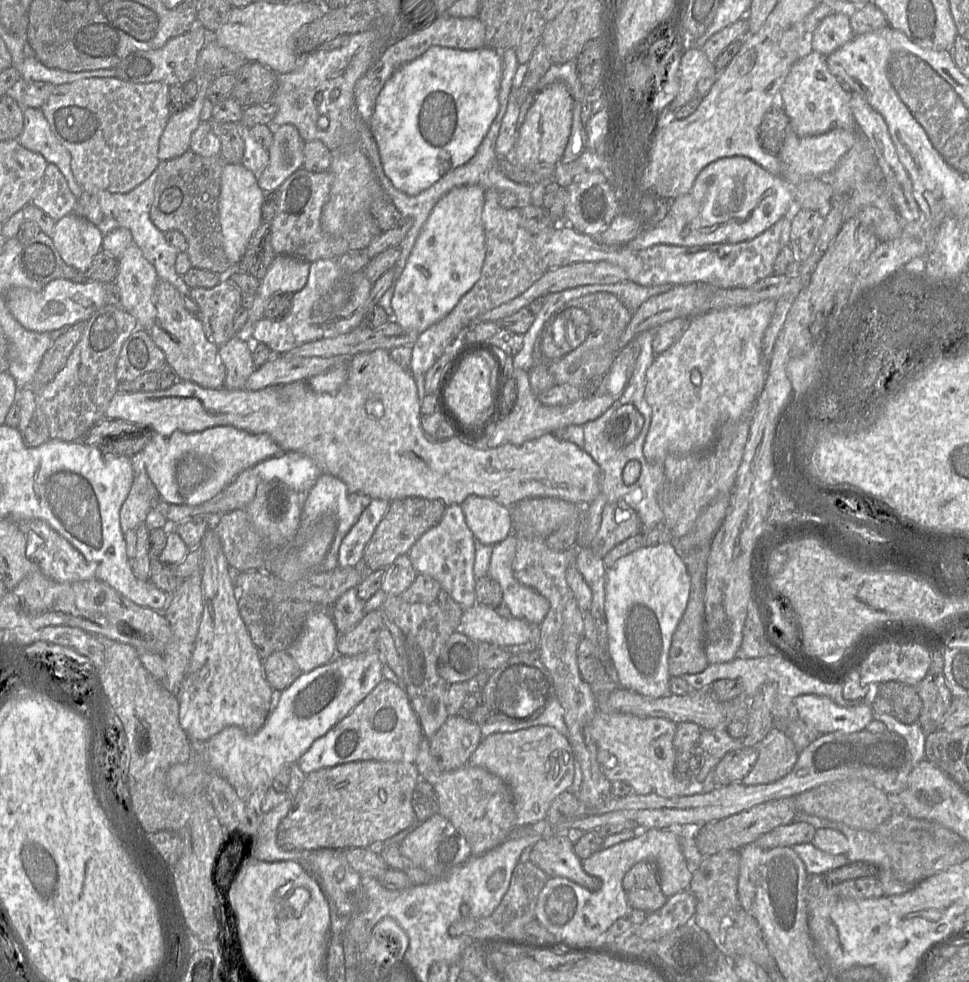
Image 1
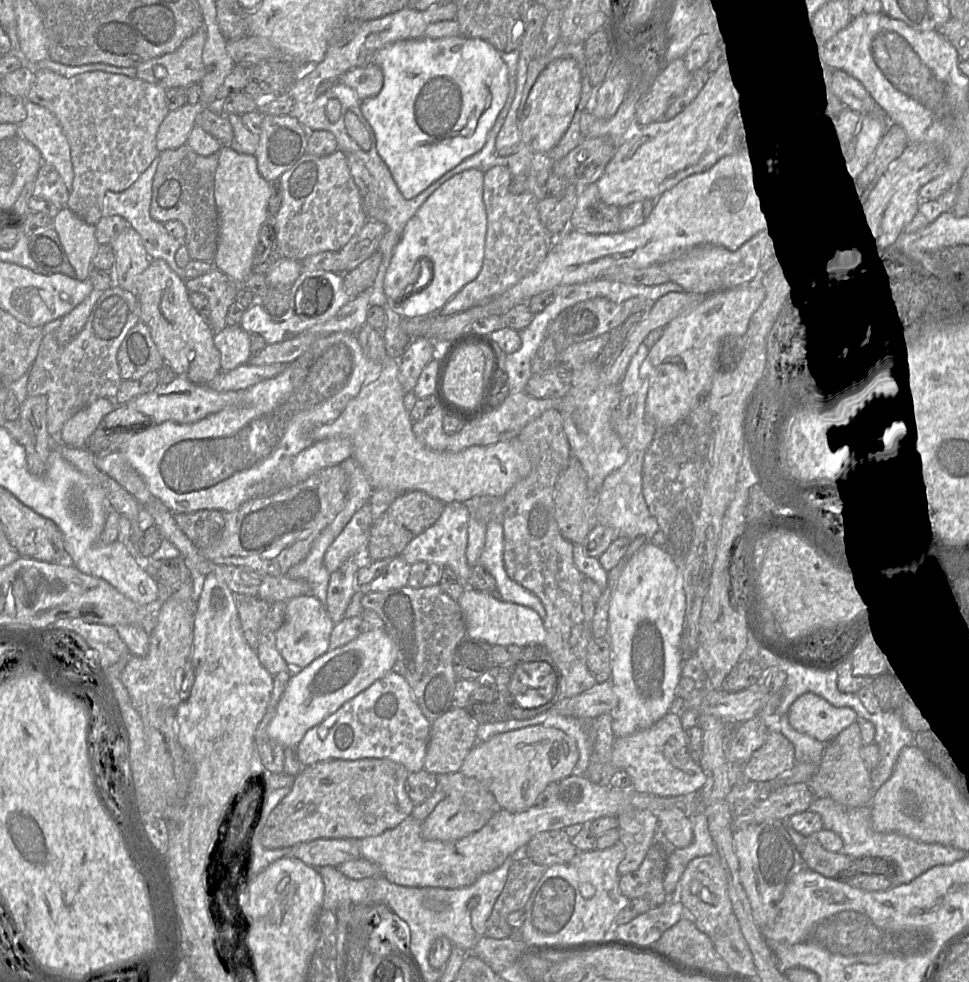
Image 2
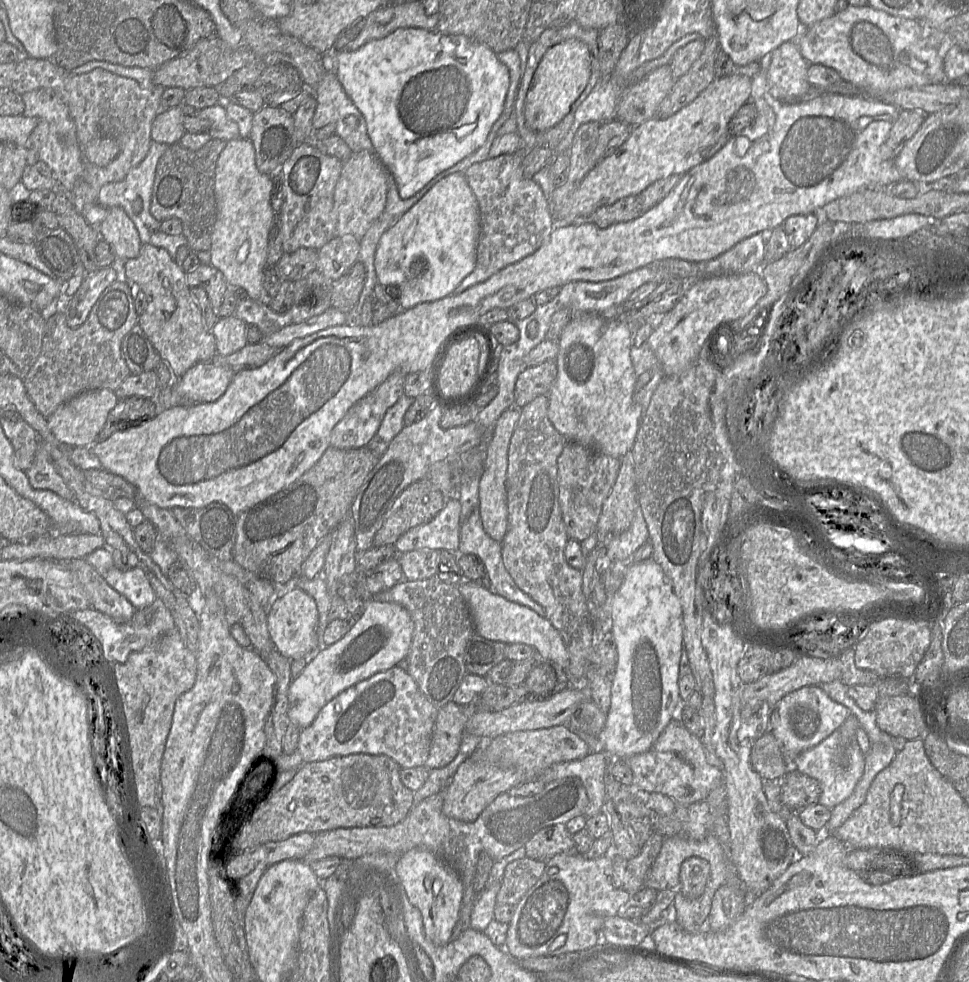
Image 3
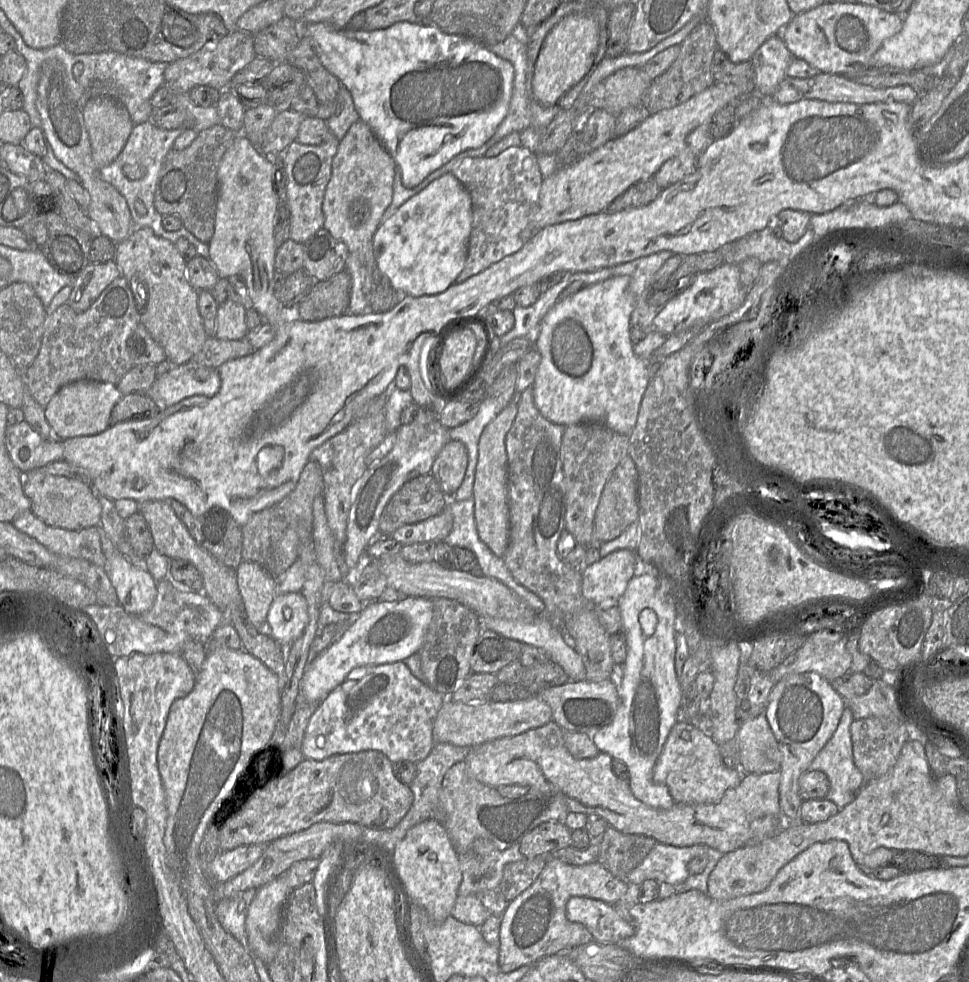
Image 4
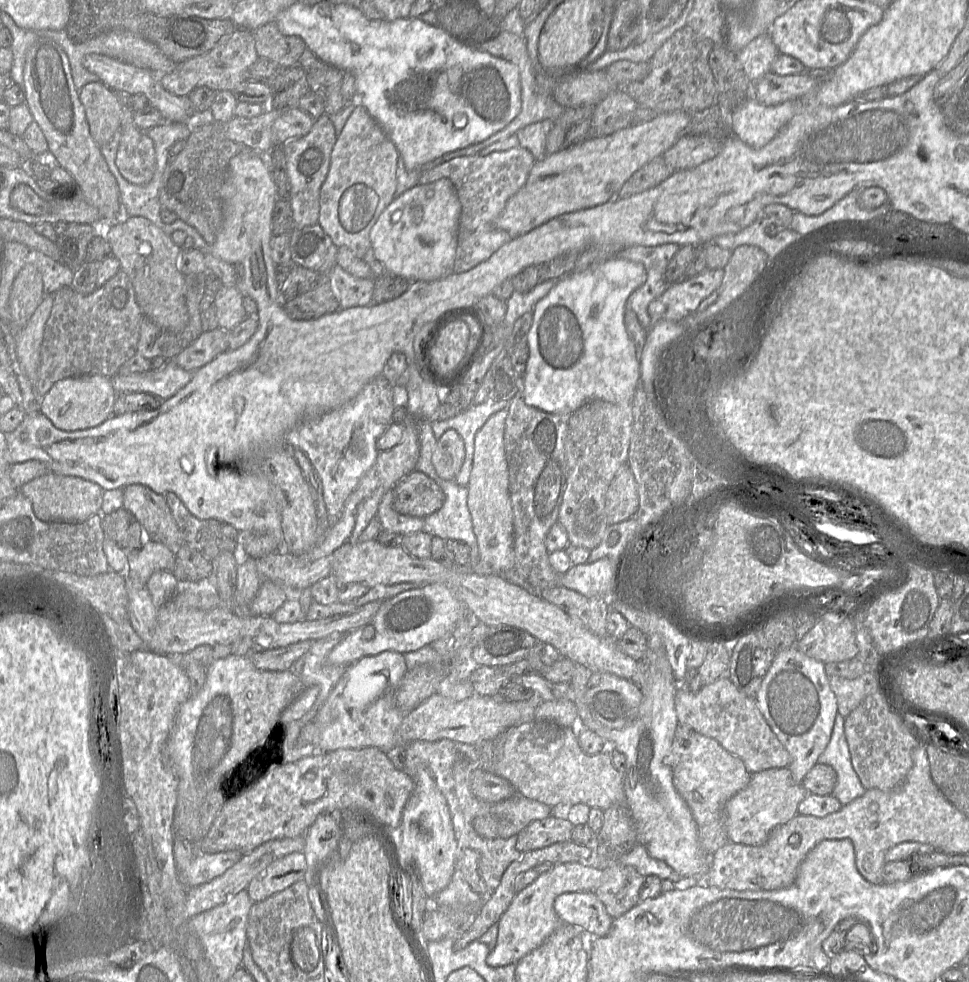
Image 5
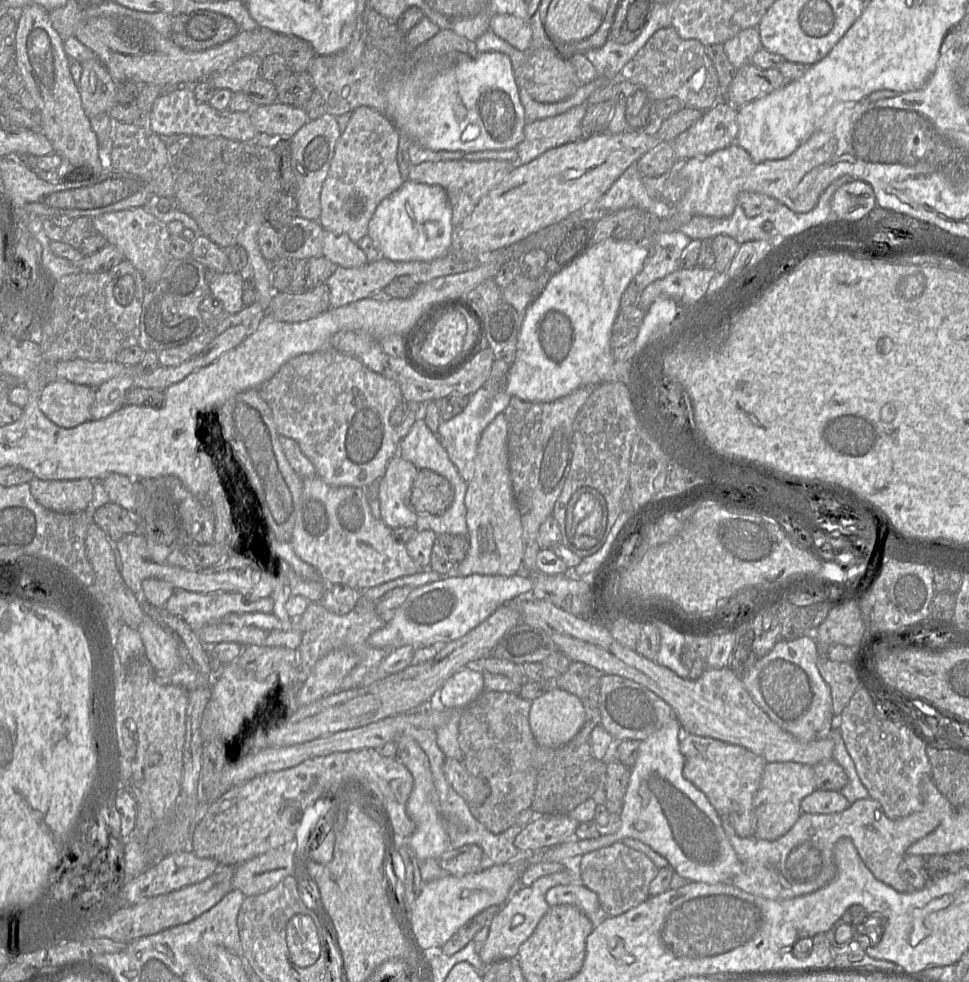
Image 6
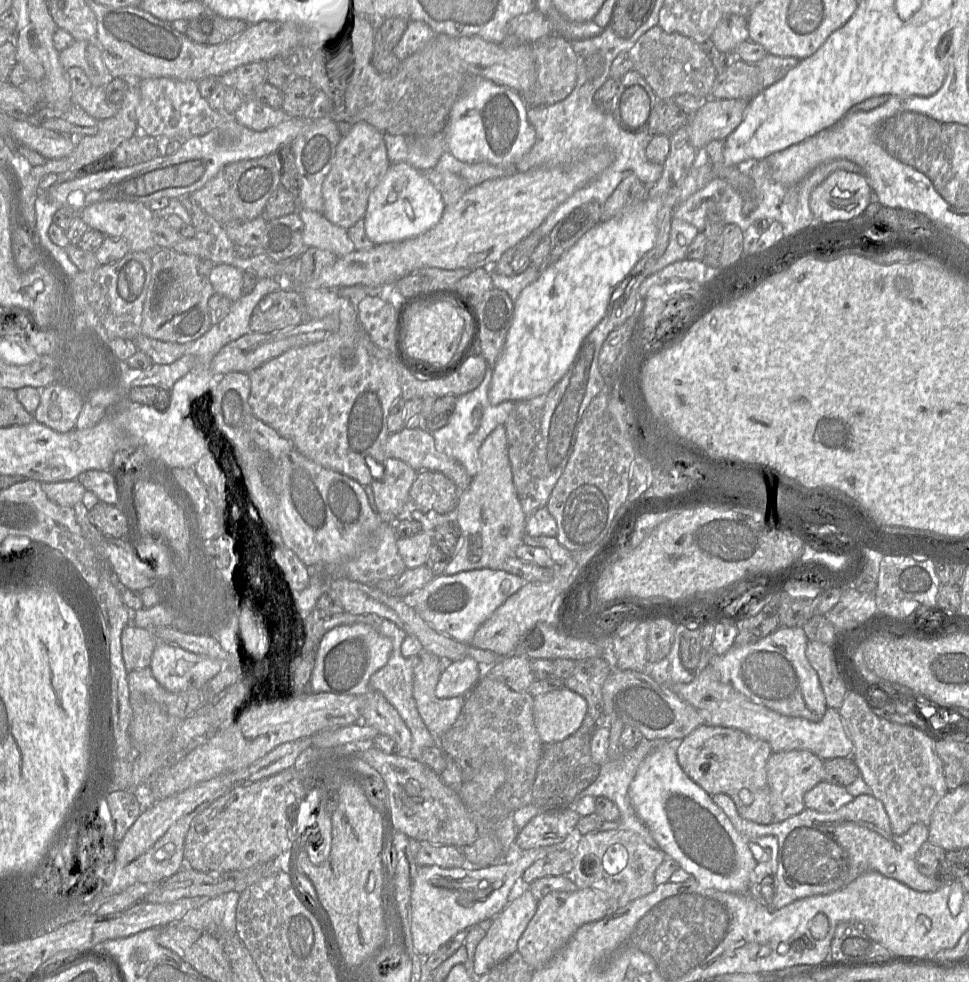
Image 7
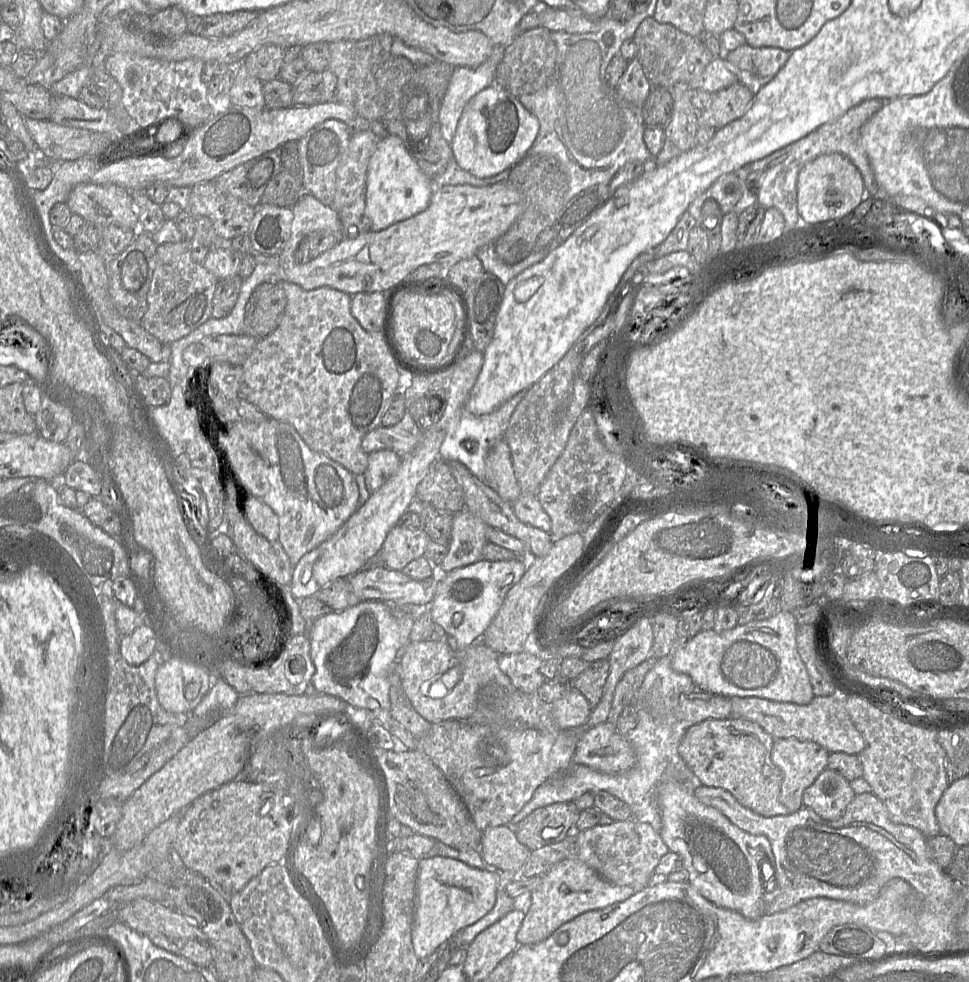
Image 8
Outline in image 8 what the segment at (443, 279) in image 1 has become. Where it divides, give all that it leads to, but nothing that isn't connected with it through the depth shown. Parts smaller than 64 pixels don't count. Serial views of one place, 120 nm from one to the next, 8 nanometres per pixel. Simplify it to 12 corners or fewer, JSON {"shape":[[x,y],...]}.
{"shape":[[400,138],[378,140],[366,214],[384,230],[423,212],[433,179]]}

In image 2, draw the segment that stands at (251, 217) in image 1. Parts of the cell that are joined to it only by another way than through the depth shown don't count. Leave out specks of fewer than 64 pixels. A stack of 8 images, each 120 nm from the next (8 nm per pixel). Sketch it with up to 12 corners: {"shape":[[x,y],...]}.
{"shape":[[222,146],[213,265],[252,273],[270,183],[256,156]]}

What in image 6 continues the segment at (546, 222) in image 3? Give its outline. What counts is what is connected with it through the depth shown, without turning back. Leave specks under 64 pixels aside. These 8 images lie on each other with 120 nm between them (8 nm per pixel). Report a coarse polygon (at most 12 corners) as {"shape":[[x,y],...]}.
{"shape":[[503,160],[424,162],[408,179],[440,185],[459,226],[513,169]]}

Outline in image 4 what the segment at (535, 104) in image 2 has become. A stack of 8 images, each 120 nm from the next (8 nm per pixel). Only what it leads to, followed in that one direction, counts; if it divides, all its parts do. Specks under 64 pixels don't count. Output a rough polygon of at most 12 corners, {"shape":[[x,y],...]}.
{"shape":[[568,14],[546,35],[532,80],[553,106],[590,76],[593,17]]}

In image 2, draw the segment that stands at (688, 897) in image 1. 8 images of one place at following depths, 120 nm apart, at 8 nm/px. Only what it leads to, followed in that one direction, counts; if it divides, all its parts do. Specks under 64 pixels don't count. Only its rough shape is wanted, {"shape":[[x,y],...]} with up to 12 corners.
{"shape":[[668,900],[632,921],[613,925],[607,936],[653,946],[684,916]]}

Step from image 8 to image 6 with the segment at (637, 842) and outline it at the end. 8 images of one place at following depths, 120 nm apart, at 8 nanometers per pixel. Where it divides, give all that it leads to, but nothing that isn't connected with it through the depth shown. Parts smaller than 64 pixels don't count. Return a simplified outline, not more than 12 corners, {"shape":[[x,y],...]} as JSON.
{"shape":[[620,841],[583,855],[603,917],[650,897],[659,868]]}

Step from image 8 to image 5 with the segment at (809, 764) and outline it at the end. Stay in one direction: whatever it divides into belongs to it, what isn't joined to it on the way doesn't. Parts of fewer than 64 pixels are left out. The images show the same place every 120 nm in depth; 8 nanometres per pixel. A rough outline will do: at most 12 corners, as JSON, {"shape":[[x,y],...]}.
{"shape":[[788,767],[725,804],[729,842],[765,843],[807,795]]}

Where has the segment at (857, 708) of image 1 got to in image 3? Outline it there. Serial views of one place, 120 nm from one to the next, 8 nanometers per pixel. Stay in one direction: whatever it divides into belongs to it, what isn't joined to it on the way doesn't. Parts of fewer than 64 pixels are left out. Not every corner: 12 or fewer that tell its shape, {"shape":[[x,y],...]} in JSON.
{"shape":[[818,685],[772,707],[770,729],[790,767],[851,715]]}

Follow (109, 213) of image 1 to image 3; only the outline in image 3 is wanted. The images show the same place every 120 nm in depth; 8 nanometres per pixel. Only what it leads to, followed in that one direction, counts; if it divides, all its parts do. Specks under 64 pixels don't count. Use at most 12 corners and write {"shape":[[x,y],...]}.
{"shape":[[152,140],[147,156],[120,182],[101,187],[98,203],[121,207],[142,244],[176,258],[187,246],[150,212],[156,167],[170,145]]}

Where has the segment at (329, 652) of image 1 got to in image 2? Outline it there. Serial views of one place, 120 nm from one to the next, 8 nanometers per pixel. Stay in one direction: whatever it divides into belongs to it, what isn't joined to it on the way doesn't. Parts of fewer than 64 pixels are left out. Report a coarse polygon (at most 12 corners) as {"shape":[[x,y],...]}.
{"shape":[[314,595],[287,601],[275,632],[292,674],[329,651],[334,625]]}

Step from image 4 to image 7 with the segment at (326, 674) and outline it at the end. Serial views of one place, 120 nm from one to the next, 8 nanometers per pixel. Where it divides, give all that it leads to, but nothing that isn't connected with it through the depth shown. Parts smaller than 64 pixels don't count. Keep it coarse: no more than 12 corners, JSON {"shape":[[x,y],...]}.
{"shape":[[489,568],[442,574],[409,602],[437,632],[470,644],[527,583]]}

